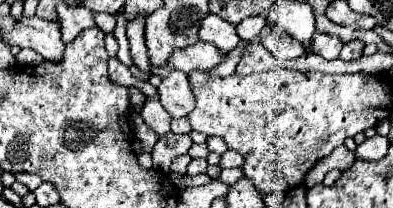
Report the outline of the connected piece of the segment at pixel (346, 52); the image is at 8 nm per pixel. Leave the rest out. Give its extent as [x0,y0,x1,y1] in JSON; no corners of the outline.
[341,41,365,59]

